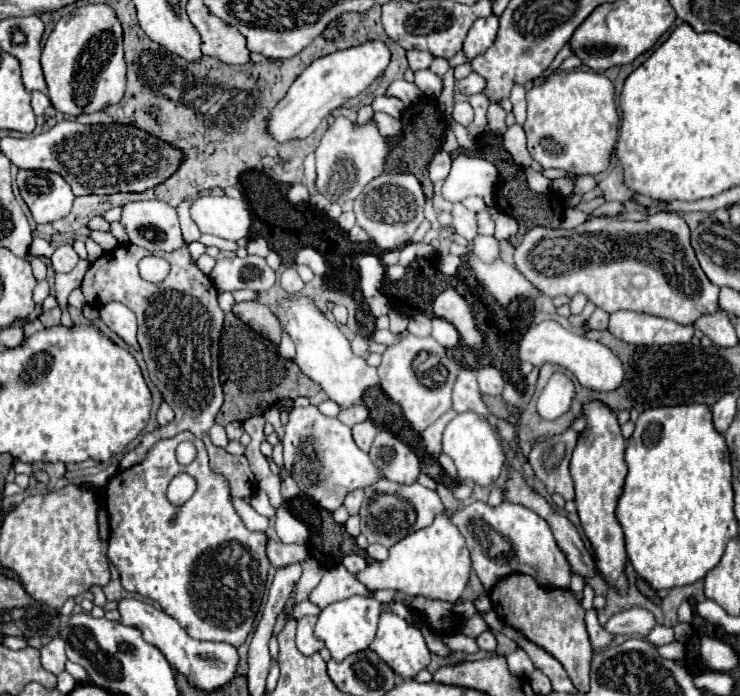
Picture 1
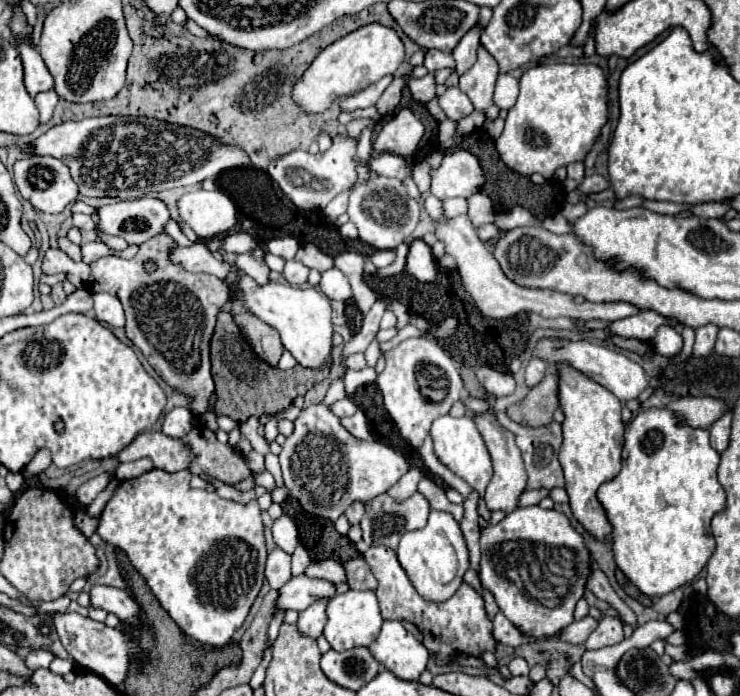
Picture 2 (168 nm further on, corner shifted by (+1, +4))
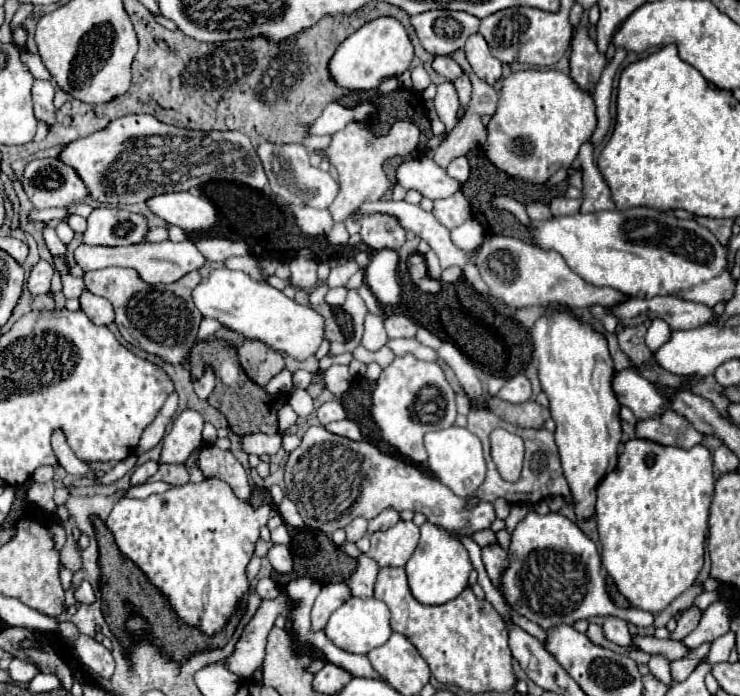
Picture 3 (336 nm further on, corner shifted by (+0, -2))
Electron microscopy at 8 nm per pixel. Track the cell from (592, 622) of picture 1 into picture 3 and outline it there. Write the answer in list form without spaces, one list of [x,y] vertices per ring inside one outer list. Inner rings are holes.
[[[609,616],[603,624],[603,634],[607,640],[611,640],[617,646],[629,646],[631,644],[631,634],[627,628],[627,622],[617,618],[617,616]]]

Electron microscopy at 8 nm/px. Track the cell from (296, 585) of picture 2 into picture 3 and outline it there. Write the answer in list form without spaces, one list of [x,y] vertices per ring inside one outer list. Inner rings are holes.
[[[279,592],[279,596],[273,600],[263,600],[253,620],[245,626],[233,656],[225,662],[231,672],[239,674],[241,678],[251,678],[251,674],[261,666],[265,658],[267,636],[277,616],[291,616],[291,598],[287,598],[283,592]]]

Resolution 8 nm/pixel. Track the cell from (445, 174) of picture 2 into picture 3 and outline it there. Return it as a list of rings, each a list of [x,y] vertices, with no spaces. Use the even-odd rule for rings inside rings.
[[[413,158],[405,160],[397,168],[397,182],[411,190],[419,190],[425,198],[449,198],[459,190],[459,182],[447,174],[445,168],[437,166],[431,158]]]

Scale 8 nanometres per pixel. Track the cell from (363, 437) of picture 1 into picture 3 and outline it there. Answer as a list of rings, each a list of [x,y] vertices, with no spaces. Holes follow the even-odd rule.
[[[339,420],[339,422],[331,422],[331,424],[327,424],[325,428],[327,428],[329,432],[333,432],[333,434],[337,434],[337,436],[345,436],[345,438],[349,438],[349,440],[357,440],[357,442],[361,442],[361,440],[363,440],[361,430],[359,430],[357,422],[353,422],[353,420]]]

